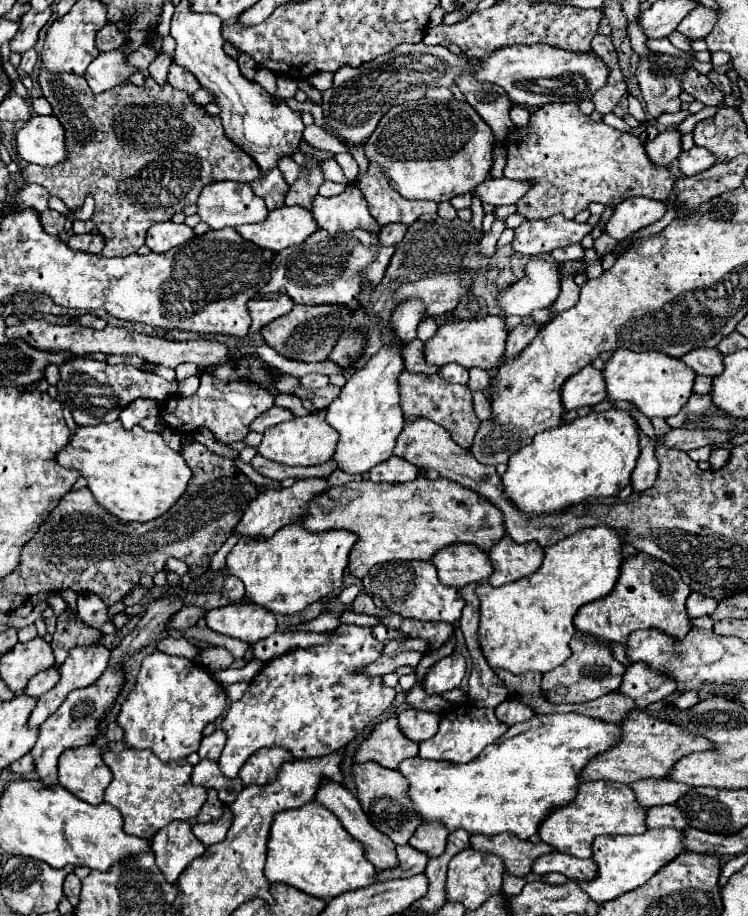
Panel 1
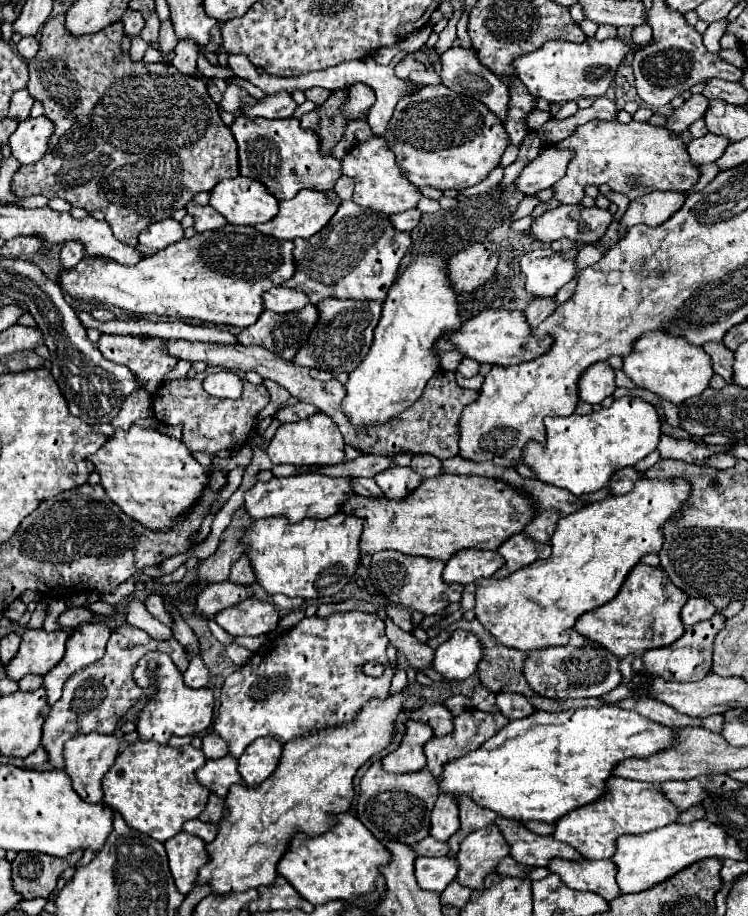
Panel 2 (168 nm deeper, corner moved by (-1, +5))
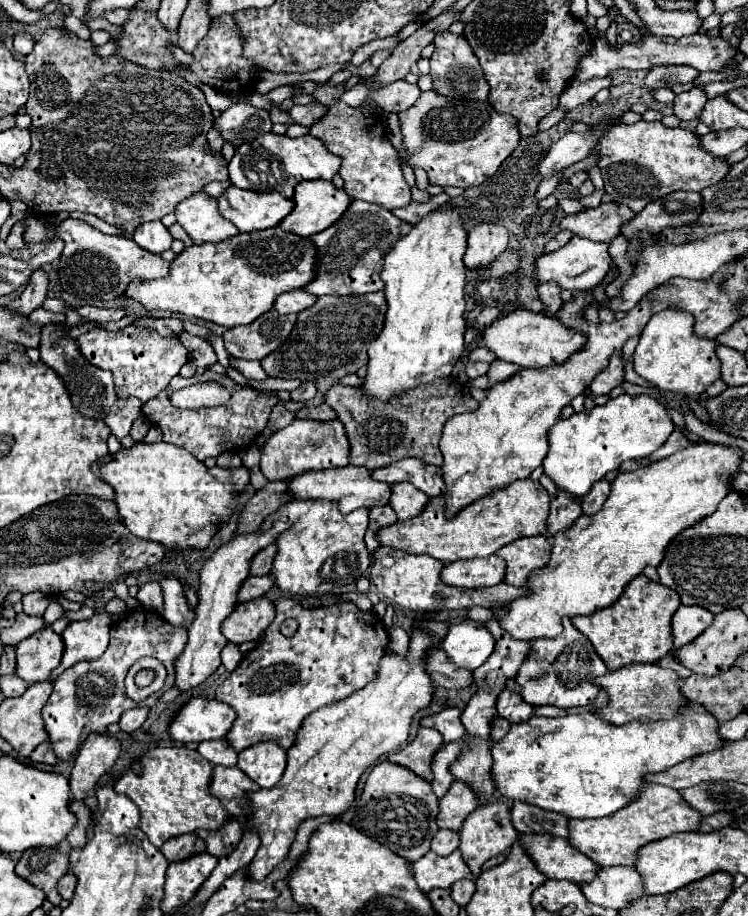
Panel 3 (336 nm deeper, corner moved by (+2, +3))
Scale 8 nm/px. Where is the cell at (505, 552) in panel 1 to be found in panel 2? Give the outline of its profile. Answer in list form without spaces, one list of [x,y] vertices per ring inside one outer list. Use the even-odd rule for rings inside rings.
[[[514,534],[502,542],[498,552],[504,558],[504,566],[494,574],[496,580],[508,578],[512,572],[532,564],[534,560],[550,556],[550,544],[540,544],[524,534]]]

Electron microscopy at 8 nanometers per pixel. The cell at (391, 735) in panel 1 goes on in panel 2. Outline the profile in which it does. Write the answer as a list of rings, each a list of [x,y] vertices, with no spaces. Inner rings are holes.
[[[408,720],[400,746],[392,754],[388,754],[380,760],[382,768],[388,772],[396,772],[396,774],[422,770],[426,766],[426,756],[422,752],[422,746],[430,738],[432,738],[432,728],[428,728],[422,722]]]

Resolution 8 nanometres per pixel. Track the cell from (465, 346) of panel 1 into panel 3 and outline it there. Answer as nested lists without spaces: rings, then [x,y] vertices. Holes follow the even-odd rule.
[[[515,310],[505,318],[495,320],[483,332],[483,346],[493,350],[499,360],[513,362],[521,368],[547,368],[563,364],[569,360],[569,356],[583,348],[585,340],[587,336],[583,332],[565,326],[553,316],[535,314],[531,310]]]

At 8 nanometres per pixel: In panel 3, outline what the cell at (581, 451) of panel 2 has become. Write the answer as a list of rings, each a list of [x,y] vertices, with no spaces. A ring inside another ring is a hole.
[[[621,394],[589,412],[579,412],[567,420],[559,420],[549,430],[551,448],[543,460],[543,468],[557,486],[573,496],[585,496],[597,480],[607,472],[617,470],[621,462],[645,458],[661,448],[673,428],[675,424],[667,414],[667,408],[659,400],[647,394]]]

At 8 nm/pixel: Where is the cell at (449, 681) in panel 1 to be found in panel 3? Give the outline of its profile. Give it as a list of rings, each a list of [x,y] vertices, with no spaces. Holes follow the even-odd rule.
[[[467,618],[463,622],[449,624],[449,632],[441,648],[457,666],[475,670],[485,664],[495,650],[495,638],[481,622]]]

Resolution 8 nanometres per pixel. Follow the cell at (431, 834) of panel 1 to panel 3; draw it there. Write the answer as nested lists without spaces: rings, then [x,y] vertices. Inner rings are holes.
[[[453,782],[447,796],[439,800],[439,814],[437,824],[439,828],[449,828],[459,832],[463,820],[479,806],[479,798],[471,786],[463,786],[463,782]]]

